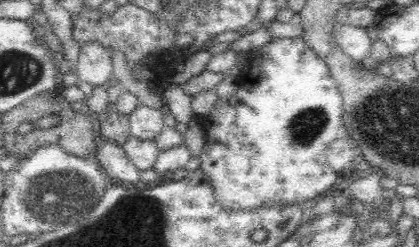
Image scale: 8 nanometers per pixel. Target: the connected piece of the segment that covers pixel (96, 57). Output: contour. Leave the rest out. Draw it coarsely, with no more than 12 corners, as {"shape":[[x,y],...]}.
{"shape":[[80,48],[77,78],[107,89],[113,67],[109,49]]}

